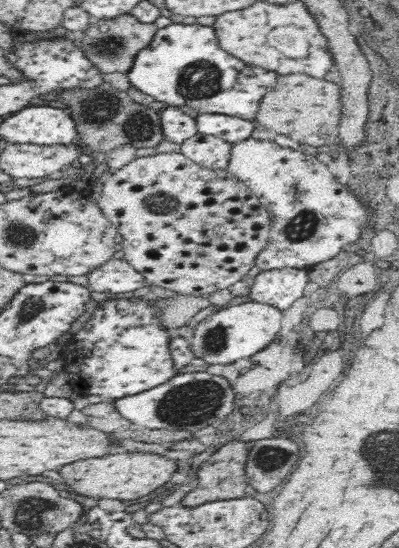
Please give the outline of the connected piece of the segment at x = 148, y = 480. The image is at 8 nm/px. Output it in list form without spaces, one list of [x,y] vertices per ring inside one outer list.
[[[115,453],[115,455],[105,455],[97,459],[85,459],[73,465],[65,465],[63,469],[58,469],[63,481],[63,486],[75,491],[79,495],[95,499],[118,499],[119,501],[129,501],[131,499],[141,499],[159,487],[165,485],[173,479],[173,473],[178,471],[177,462],[168,455],[163,456],[155,453]]]

